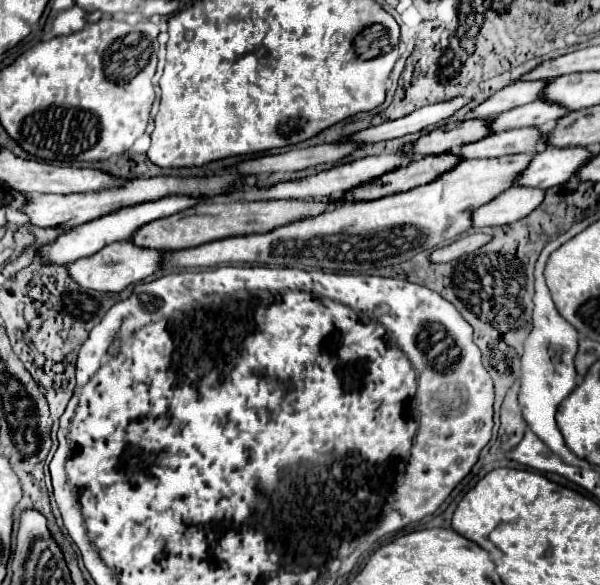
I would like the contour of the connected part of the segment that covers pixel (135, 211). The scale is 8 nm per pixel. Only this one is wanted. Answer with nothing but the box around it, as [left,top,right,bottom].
[39,196,197,264]

